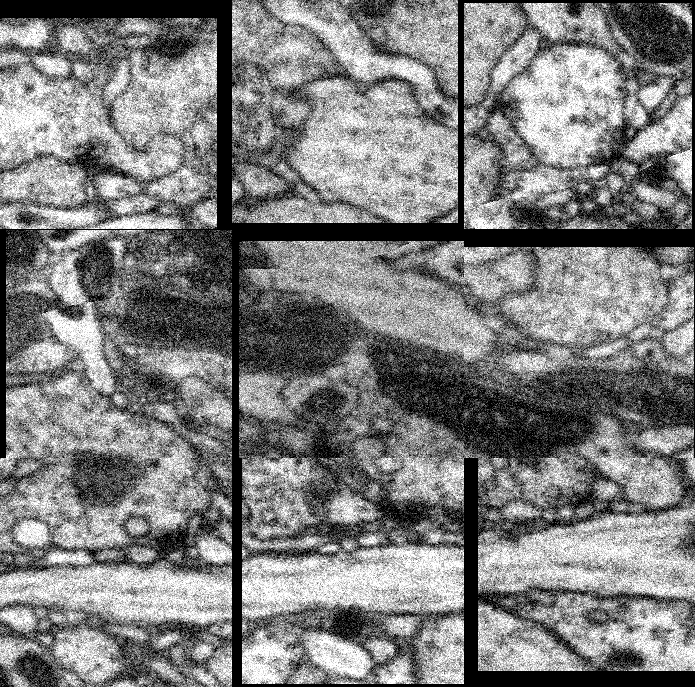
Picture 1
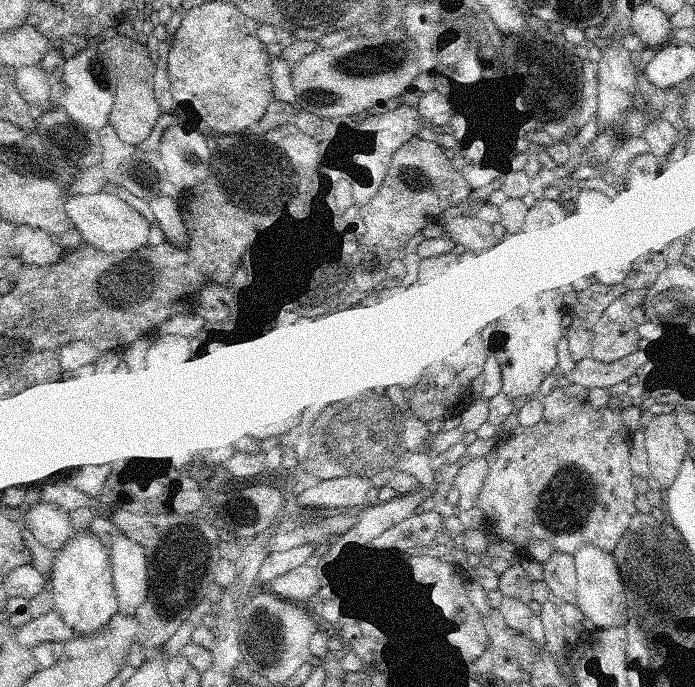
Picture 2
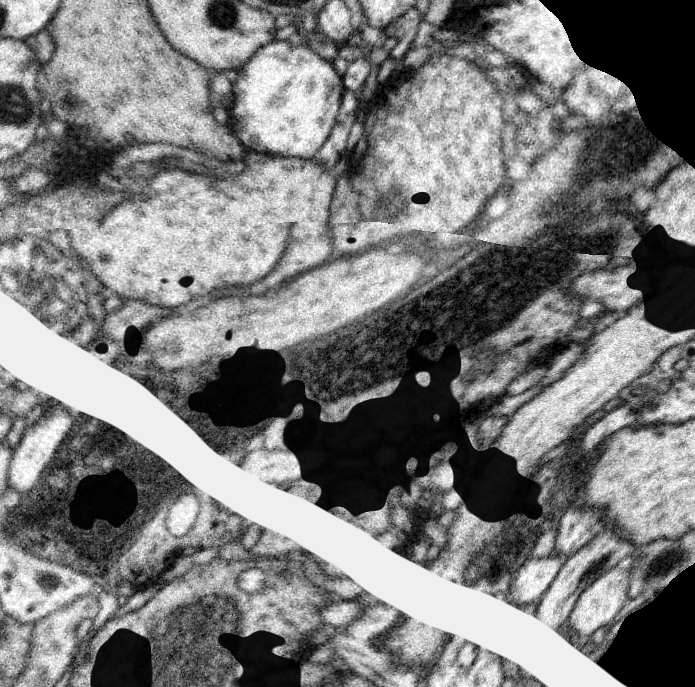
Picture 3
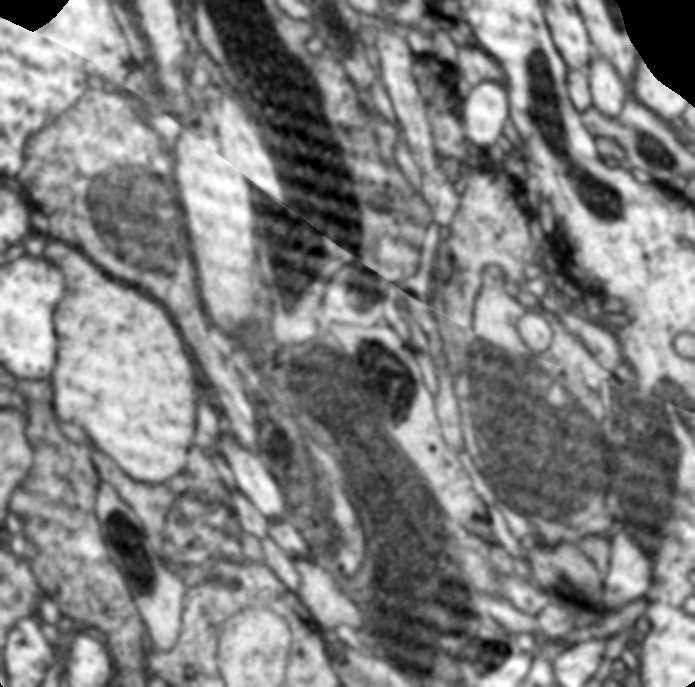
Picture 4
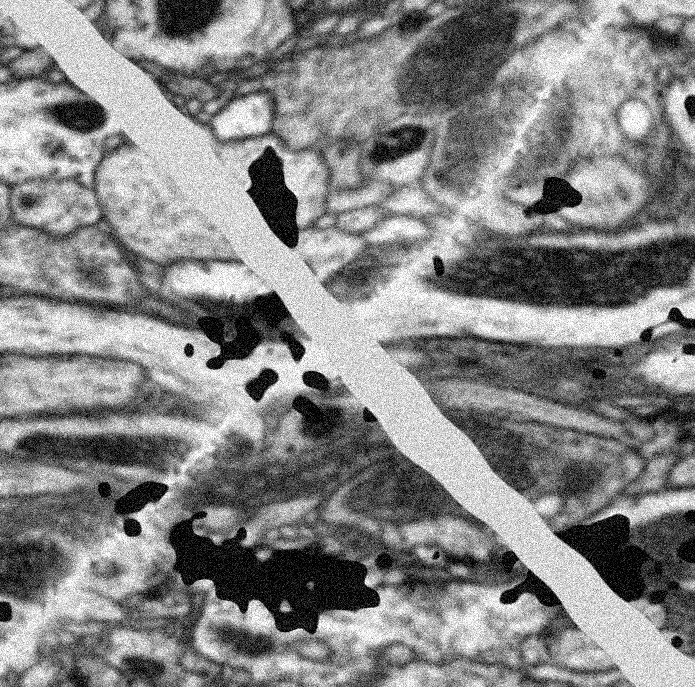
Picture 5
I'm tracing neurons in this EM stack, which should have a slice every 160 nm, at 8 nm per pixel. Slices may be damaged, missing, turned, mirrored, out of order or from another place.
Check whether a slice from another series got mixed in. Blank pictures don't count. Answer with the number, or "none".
2

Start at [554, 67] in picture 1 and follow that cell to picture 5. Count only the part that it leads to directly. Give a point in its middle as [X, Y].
[252, 116]

